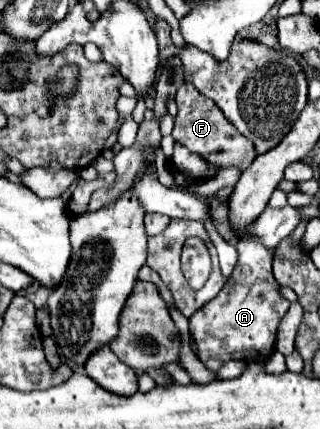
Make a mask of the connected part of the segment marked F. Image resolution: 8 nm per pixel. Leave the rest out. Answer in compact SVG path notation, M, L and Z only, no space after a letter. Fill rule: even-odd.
M191 83L181 85L175 101L177 101L177 107L179 107L179 113L175 117L175 127L173 127L173 133L171 133L175 141L183 143L189 151L199 153L203 159L207 159L207 161L211 161L219 167L235 165L241 171L245 171L253 163L253 159L257 157L253 143L249 139L245 139L233 127L233 123L227 121L223 111L219 111L219 107L211 99L203 97Z

